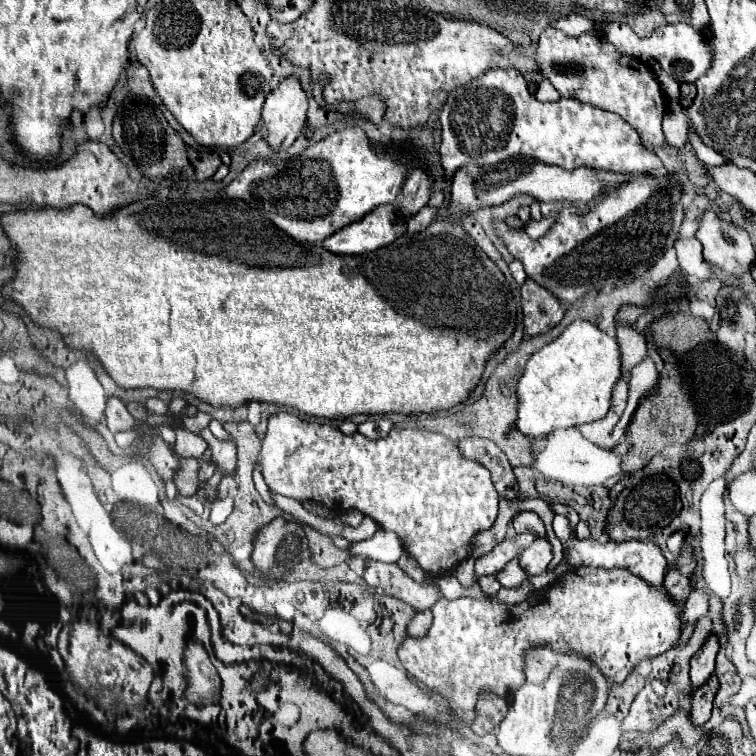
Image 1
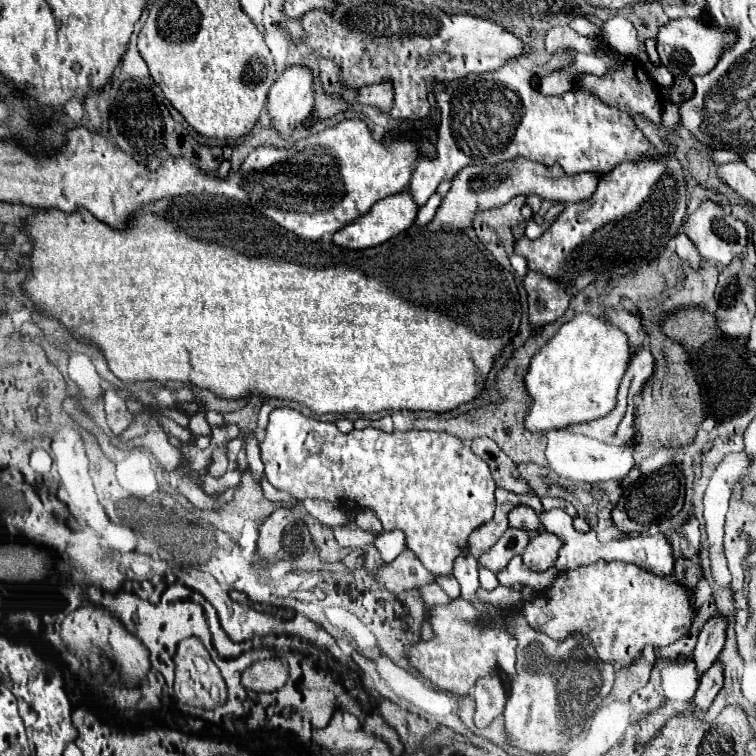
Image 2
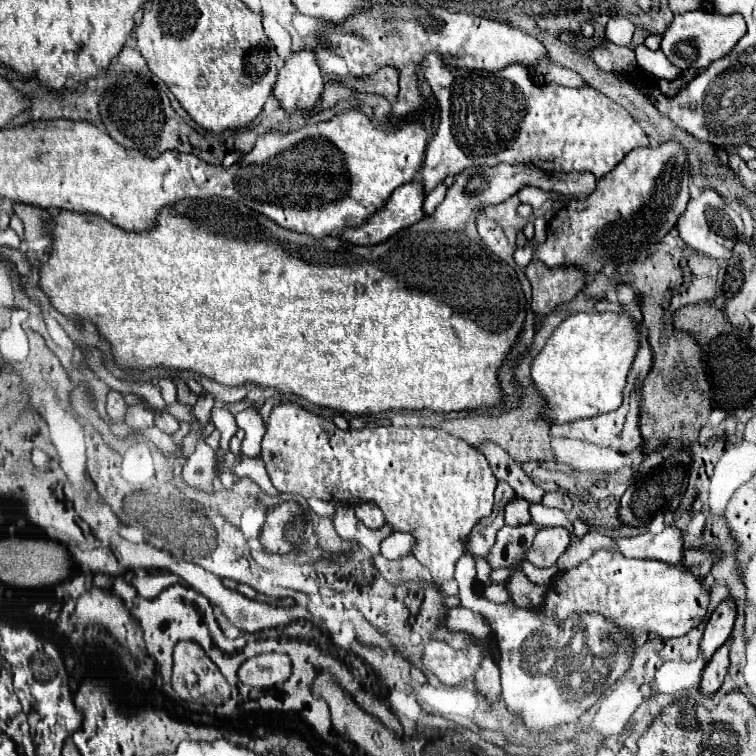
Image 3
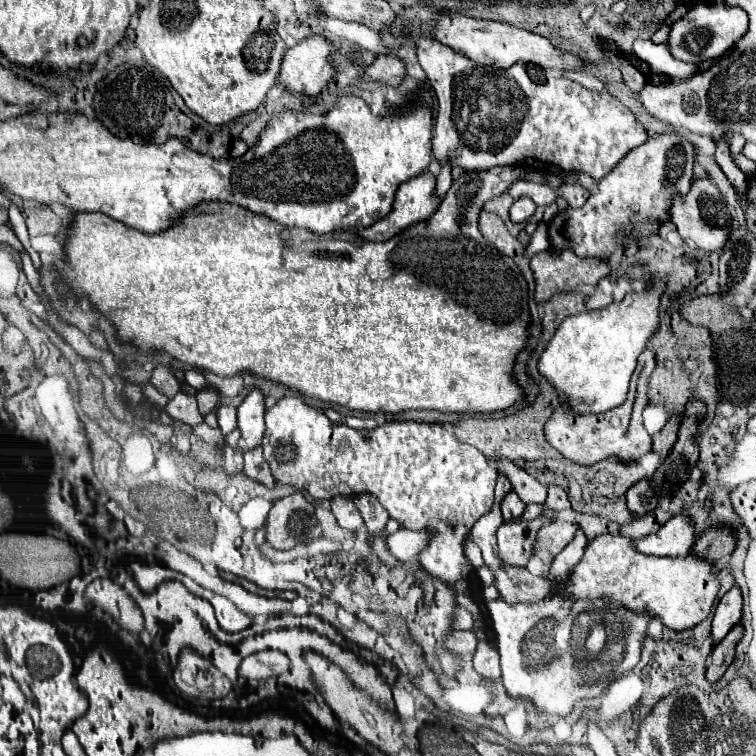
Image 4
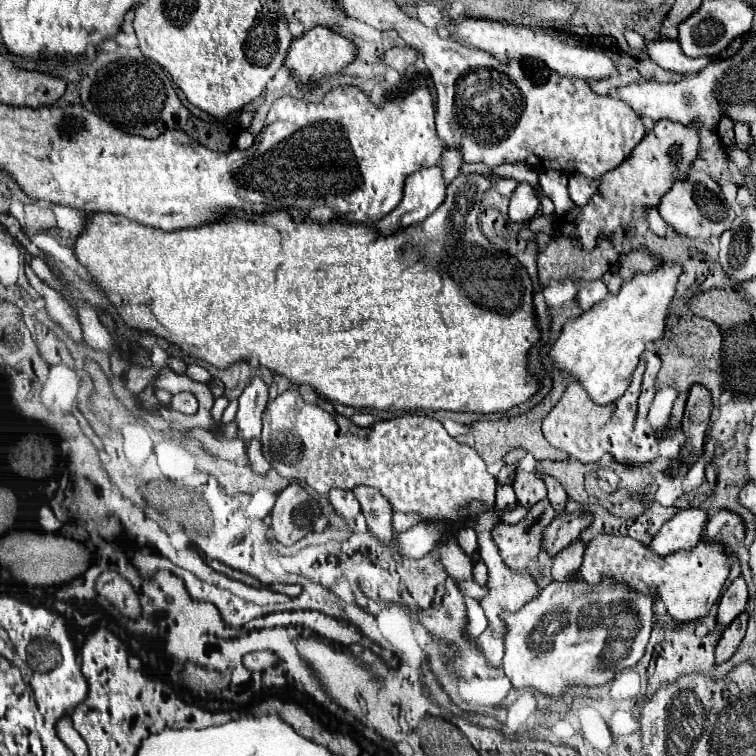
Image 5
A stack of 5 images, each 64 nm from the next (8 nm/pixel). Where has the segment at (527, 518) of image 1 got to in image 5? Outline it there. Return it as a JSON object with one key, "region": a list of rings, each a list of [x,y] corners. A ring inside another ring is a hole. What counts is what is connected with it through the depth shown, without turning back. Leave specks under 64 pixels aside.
{"region":[[[496,484],[496,508],[504,510],[504,508],[514,508],[516,506],[516,498],[512,492],[510,484]]]}

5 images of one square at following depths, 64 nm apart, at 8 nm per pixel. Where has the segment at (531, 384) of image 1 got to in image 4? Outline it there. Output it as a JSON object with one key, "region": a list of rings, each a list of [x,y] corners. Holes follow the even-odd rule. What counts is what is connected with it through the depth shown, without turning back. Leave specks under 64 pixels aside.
{"region":[[[666,278],[656,280],[654,284],[648,284],[632,294],[626,294],[622,302],[612,302],[600,310],[582,312],[576,316],[568,316],[560,328],[556,330],[554,338],[546,346],[546,350],[540,356],[538,370],[554,384],[554,388],[560,392],[560,400],[570,402],[574,412],[606,412],[608,408],[614,408],[616,404],[622,404],[626,400],[630,376],[636,370],[636,360],[644,352],[646,342],[654,336],[660,324],[660,298],[666,290]]]}

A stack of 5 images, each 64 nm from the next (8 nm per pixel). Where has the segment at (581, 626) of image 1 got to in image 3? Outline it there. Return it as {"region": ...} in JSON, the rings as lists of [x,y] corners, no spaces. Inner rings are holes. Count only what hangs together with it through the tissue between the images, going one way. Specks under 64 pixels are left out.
{"region":[[[596,550],[588,560],[552,580],[540,610],[558,614],[560,620],[572,612],[600,612],[620,628],[628,628],[634,642],[642,632],[656,632],[662,638],[684,636],[706,618],[708,604],[710,590],[682,564],[626,558],[618,550]],[[490,640],[484,644],[474,642],[468,650],[452,650],[444,642],[430,642],[424,648],[424,666],[430,668],[444,684],[458,684],[464,678],[474,676],[488,642]]]}

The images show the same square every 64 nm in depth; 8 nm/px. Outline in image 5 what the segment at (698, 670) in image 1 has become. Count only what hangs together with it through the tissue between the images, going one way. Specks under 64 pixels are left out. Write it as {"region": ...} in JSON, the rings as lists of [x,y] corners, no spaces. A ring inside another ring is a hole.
{"region":[[[738,576],[720,598],[718,622],[722,626],[728,626],[732,618],[736,618],[740,612],[744,612],[746,602],[748,602],[748,584],[746,584],[744,576]]]}

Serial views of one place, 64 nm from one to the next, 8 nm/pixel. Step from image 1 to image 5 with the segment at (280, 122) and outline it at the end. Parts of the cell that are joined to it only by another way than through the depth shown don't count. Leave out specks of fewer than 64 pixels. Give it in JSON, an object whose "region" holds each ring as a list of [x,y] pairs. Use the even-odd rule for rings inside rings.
{"region":[[[318,24],[312,30],[304,32],[300,38],[292,40],[290,52],[286,56],[286,66],[300,82],[316,82],[320,76],[330,76],[340,72],[344,66],[348,66],[354,60],[356,52],[358,52],[358,46],[350,38],[338,34],[328,26]]]}

